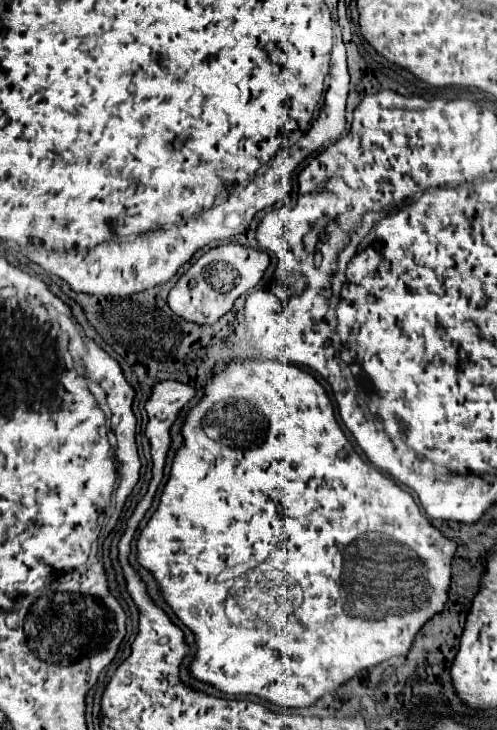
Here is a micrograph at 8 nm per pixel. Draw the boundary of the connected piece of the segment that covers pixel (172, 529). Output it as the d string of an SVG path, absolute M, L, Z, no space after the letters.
M234 361L226 367L214 367L214 375L204 391L206 395L186 415L186 423L182 427L184 447L180 447L174 457L172 473L160 497L158 509L140 533L136 557L138 563L154 575L164 599L170 603L174 613L196 635L198 653L190 663L190 673L196 679L210 683L230 695L256 695L284 707L308 707L318 697L352 679L358 671L378 665L390 657L404 655L410 649L420 627L434 613L440 613L448 599L446 593L450 585L450 559L456 547L436 527L432 527L408 491L398 487L390 477L384 477L372 465L364 463L362 457L352 449L350 441L334 419L334 407L326 395L326 389L312 377L312 373L306 373L304 369L286 361Z

